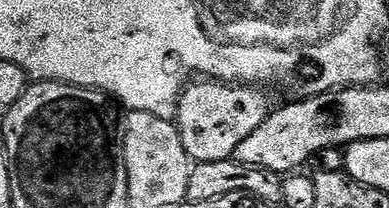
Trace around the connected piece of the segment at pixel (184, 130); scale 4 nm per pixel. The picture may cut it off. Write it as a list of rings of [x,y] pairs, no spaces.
[[[207,79],[197,80],[185,88],[180,94],[180,106],[174,120],[176,130],[182,135],[182,147],[186,147],[193,162],[226,161],[235,158],[238,143],[242,143],[242,139],[250,136],[257,127],[262,127],[262,123],[266,123],[268,114],[274,108],[273,102],[268,102],[268,97],[263,91],[263,88],[253,87],[248,83],[225,83]]]

